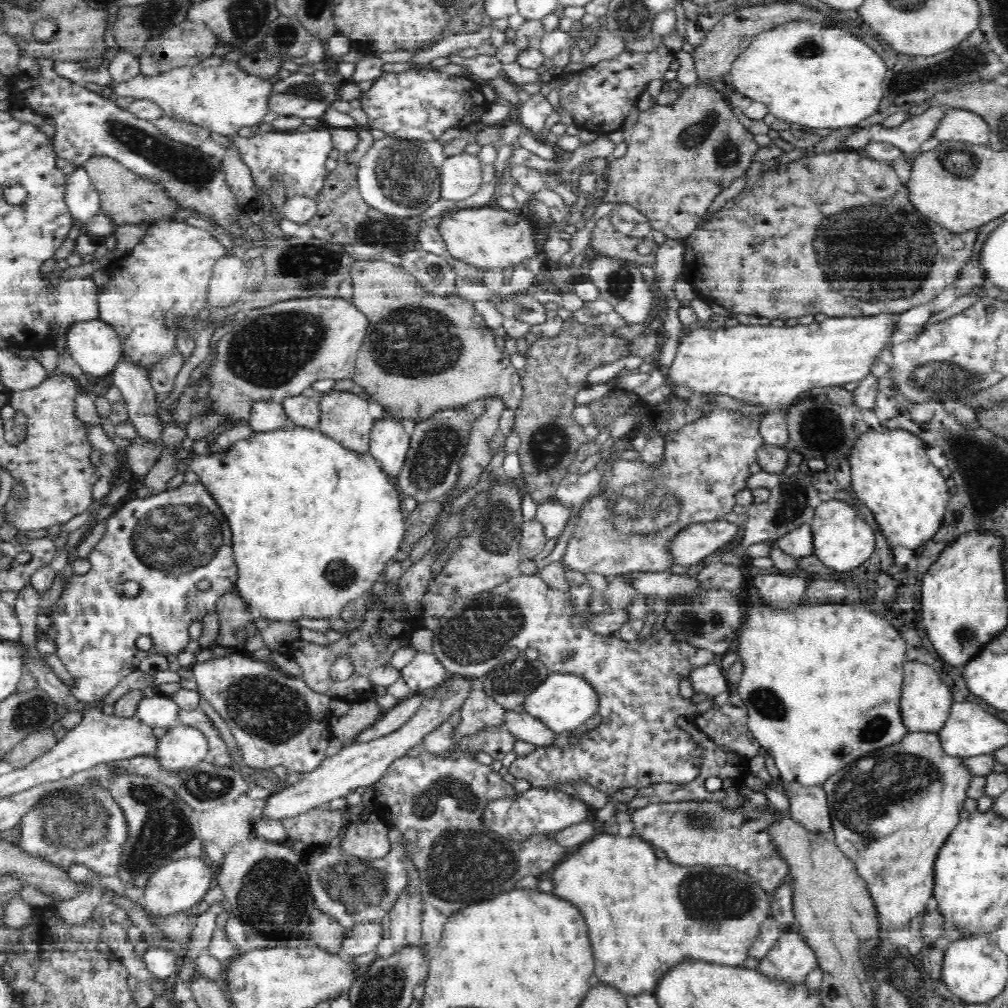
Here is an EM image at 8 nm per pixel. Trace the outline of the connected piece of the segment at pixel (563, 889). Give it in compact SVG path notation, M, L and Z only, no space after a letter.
M594 835L560 861L548 878L553 882L552 892L574 906L580 906L580 912L586 918L596 960L594 976L627 996L654 992L666 972L684 960L743 967L760 925L769 916L766 909L772 900L754 875L746 871L738 871L732 866L684 866L672 864L671 860L658 860L654 847L635 835Z

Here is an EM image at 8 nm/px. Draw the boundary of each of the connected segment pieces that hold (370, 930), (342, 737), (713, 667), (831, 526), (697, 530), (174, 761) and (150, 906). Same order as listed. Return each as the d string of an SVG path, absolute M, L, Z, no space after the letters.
M370 922L353 926L347 931L346 938L342 941L341 949L337 954L355 957L372 952L383 939L382 932L380 923Z
M373 695L368 701L352 705L349 712L338 719L333 736L336 736L343 745L349 744L360 732L372 727L383 713Z
M708 663L689 672L687 676L696 694L706 694L714 698L724 692L729 692L730 683L724 676L722 666L715 663Z
M824 499L810 520L813 534L814 556L834 571L846 572L863 564L874 552L874 532L864 519L860 519L854 507L844 501Z
M723 518L714 522L692 525L692 530L684 530L684 534L676 538L676 546L672 546L672 550L676 550L676 566L689 567L698 564L706 556L720 550L728 541L731 541L738 535L736 532L738 532L738 525Z
M179 725L160 738L154 754L162 771L184 772L205 762L208 750L206 734L192 726Z
M203 858L172 861L152 875L143 890L141 903L147 912L154 916L168 916L175 912L186 911L203 900L204 894L210 890L212 880L214 880L214 872L204 863Z

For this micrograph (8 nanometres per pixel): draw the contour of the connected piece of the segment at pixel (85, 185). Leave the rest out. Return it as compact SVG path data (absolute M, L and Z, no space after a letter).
M83 167L66 176L65 202L76 226L86 234L87 225L97 213L101 213L100 197Z

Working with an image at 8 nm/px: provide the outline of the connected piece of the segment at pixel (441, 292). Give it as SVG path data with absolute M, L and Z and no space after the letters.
M405 249L400 255L400 268L408 272L425 291L440 297L457 294L456 276L457 268L454 268L448 260L423 249Z

